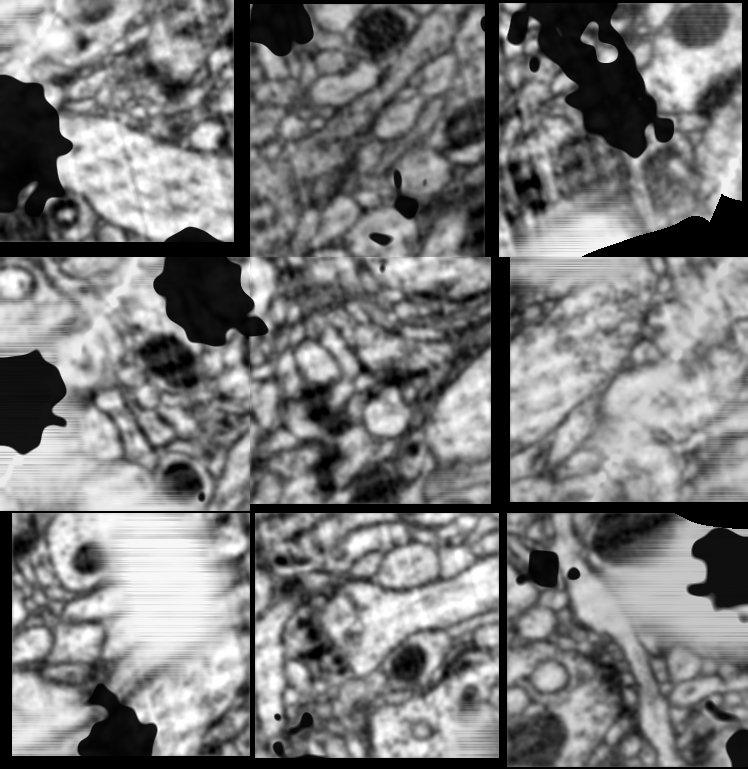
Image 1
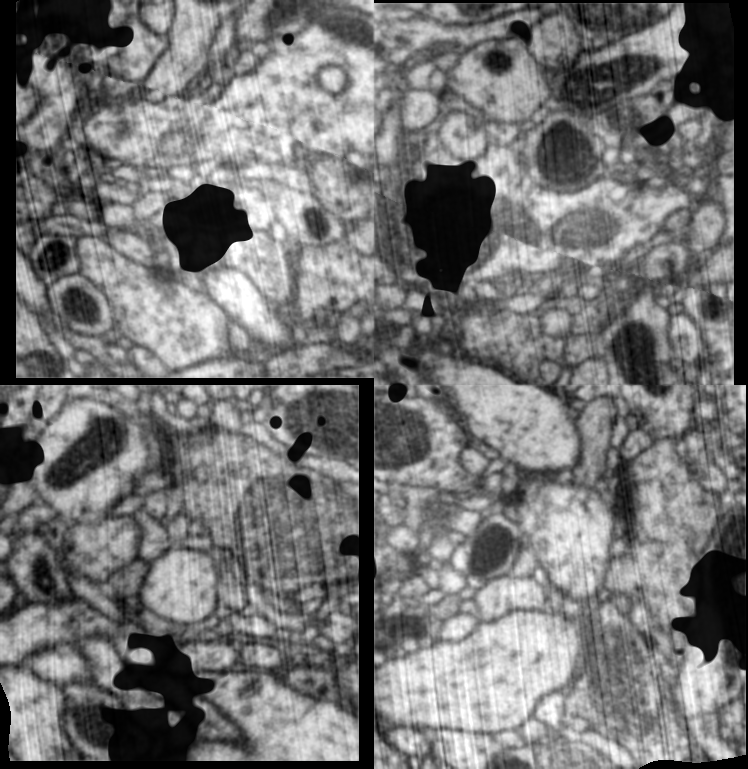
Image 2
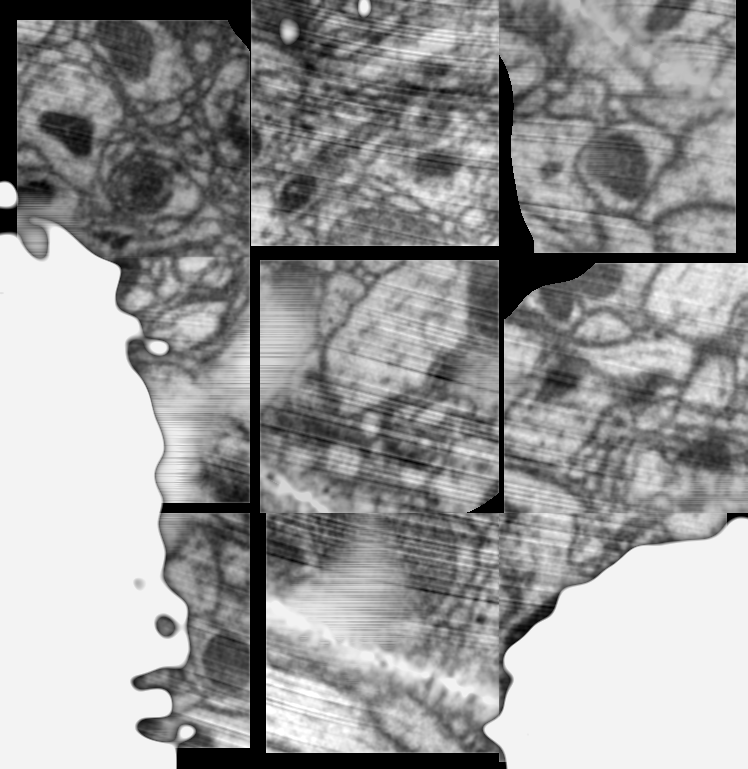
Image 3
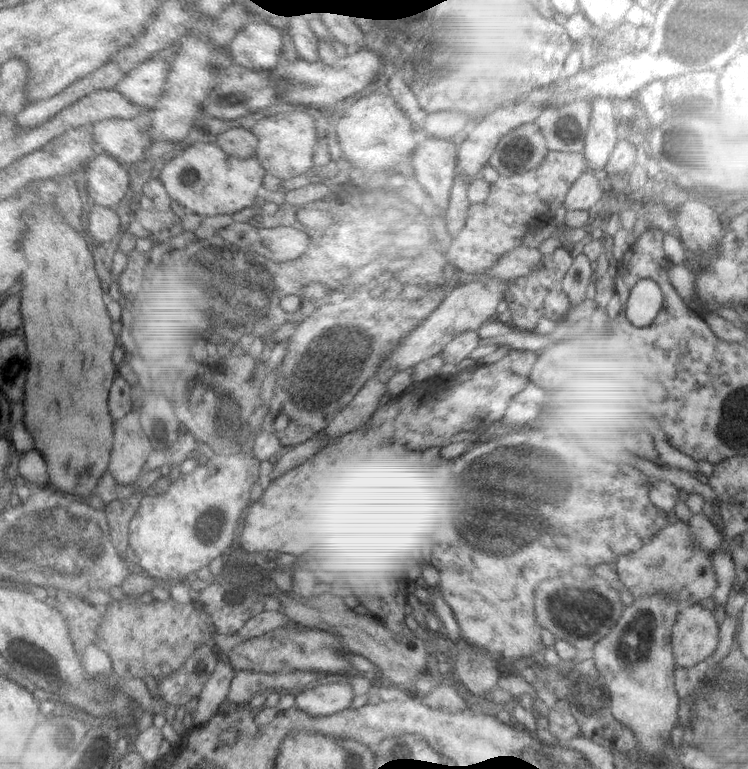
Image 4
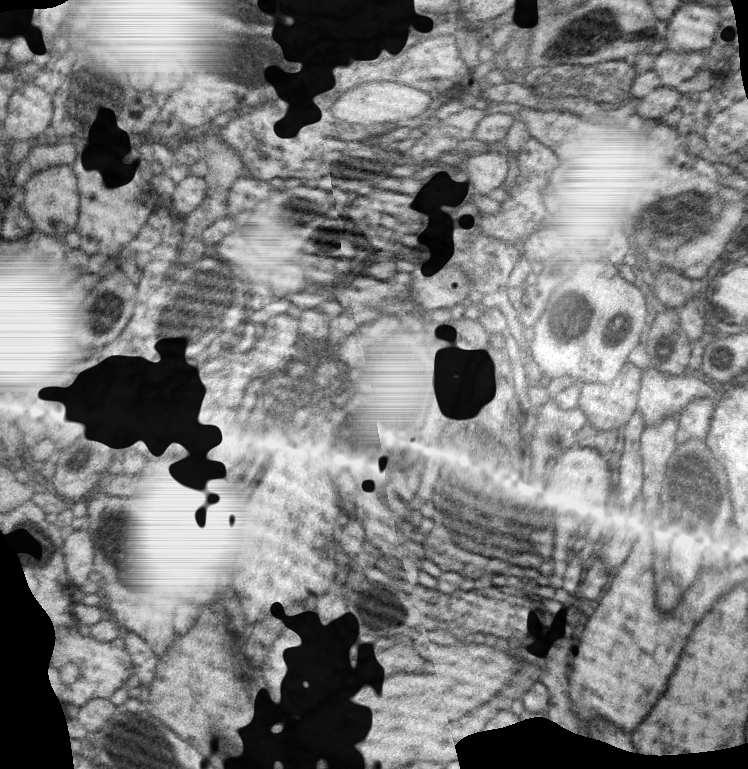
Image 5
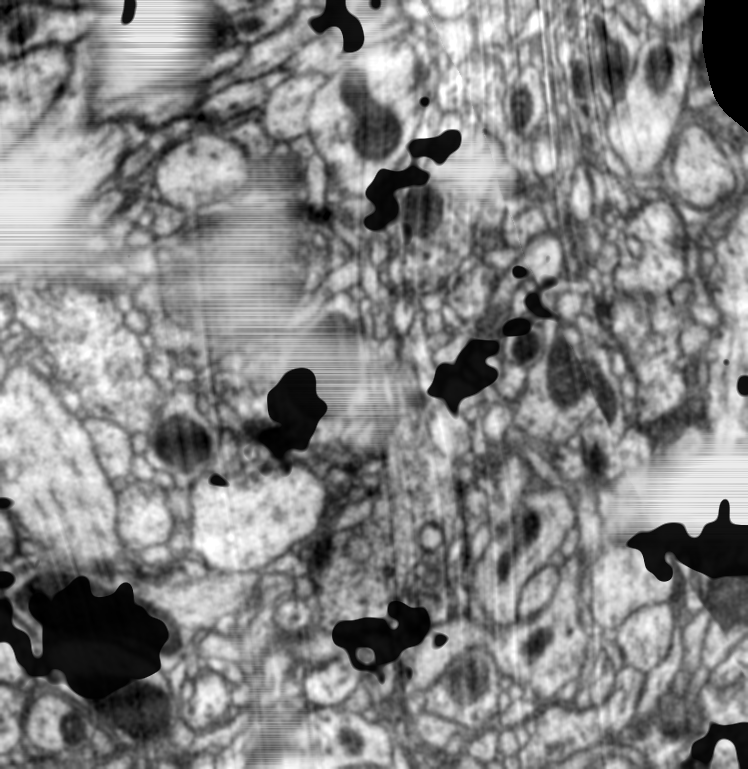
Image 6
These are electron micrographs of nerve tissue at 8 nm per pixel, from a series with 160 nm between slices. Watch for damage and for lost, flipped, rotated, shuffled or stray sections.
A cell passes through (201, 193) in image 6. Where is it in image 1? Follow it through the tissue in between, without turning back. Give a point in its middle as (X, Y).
(88, 540)

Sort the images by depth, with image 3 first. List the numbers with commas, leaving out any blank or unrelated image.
3, 6, 5, 2, 4, 1

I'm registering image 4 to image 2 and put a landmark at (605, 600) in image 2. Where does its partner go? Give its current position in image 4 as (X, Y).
(112, 551)

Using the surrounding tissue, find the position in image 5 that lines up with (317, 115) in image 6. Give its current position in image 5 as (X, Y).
(595, 376)

